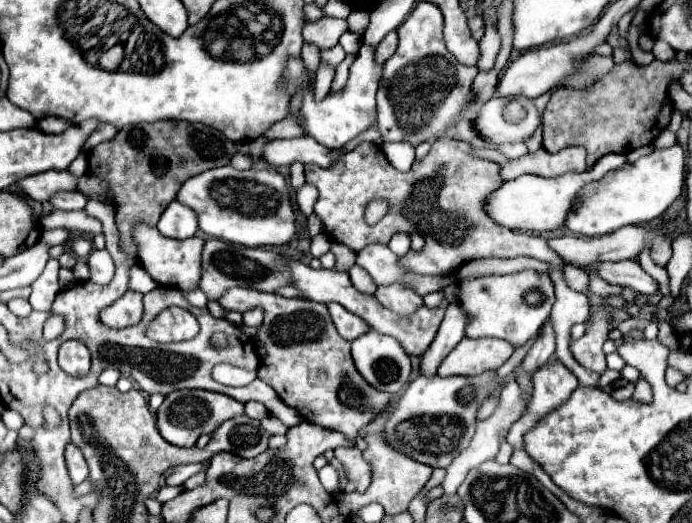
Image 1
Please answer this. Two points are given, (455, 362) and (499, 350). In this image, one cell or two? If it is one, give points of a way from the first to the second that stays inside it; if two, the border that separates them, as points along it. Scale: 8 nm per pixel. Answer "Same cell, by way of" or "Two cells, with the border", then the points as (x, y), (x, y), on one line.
Same cell, by way of (477, 356)

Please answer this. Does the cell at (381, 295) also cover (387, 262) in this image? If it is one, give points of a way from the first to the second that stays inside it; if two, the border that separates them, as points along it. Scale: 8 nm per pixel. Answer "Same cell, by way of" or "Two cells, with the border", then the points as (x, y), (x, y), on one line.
Two cells, with the border (378, 286), (390, 286), (393, 284), (401, 284), (401, 286), (412, 289), (414, 293), (421, 295), (423, 298)

